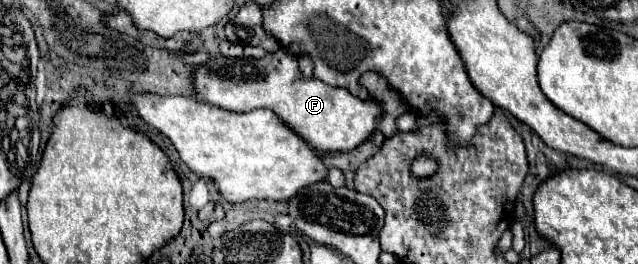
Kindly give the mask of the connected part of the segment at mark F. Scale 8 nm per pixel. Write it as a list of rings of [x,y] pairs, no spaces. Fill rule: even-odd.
[[[284,49],[270,53],[264,59],[232,59],[216,55],[192,71],[192,87],[198,101],[208,105],[248,113],[266,107],[274,111],[286,127],[302,135],[318,155],[332,151],[350,151],[364,143],[374,131],[380,107],[374,101],[360,101],[342,87],[330,87],[314,77],[304,79],[298,71],[298,61]]]

